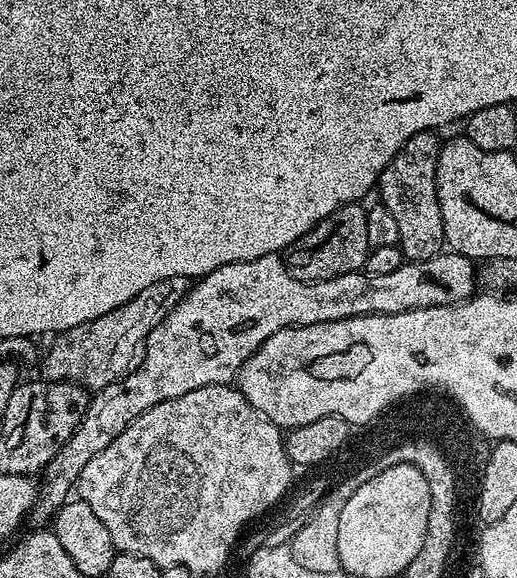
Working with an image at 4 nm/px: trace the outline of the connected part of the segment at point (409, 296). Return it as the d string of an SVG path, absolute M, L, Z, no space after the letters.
M443 250L427 260L406 260L395 272L383 275L368 274L363 270L340 274L327 280L297 280L286 272L285 259L275 254L248 262L232 262L228 266L220 266L220 270L212 270L207 276L195 279L184 299L166 315L160 326L152 330L152 334L148 334L146 353L140 366L136 366L136 370L132 370L121 380L99 388L91 395L90 405L80 426L76 426L69 442L45 466L32 513L33 519L49 521L71 499L80 478L80 470L84 470L84 466L88 466L88 462L92 462L92 458L96 458L96 454L100 454L100 450L104 450L104 446L108 446L112 438L120 438L120 434L124 434L126 427L140 414L144 414L144 410L152 410L152 406L165 400L180 398L180 394L188 394L188 390L200 390L200 386L230 384L244 362L248 362L248 358L252 358L255 350L264 346L264 342L268 342L272 334L285 328L312 326L316 322L336 322L340 318L400 314L408 310L462 304L475 295L474 280L476 284L475 261L449 250Z

